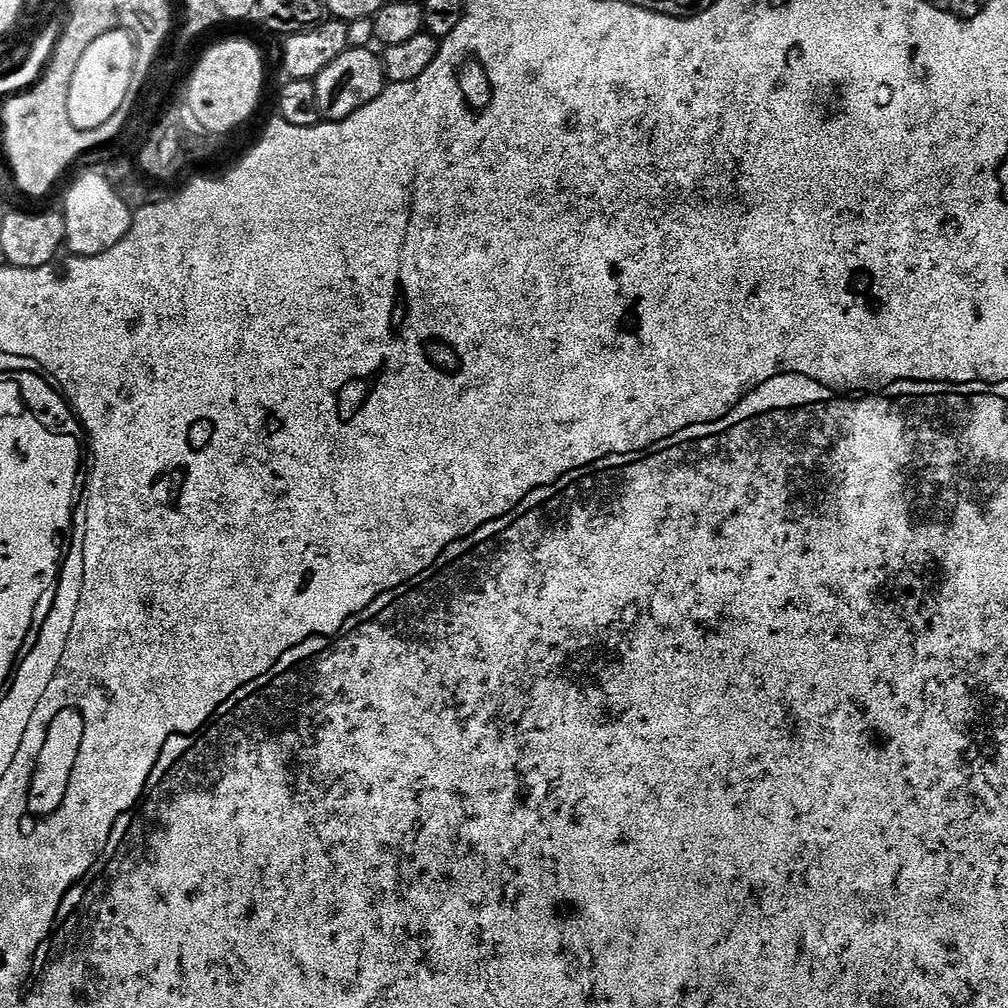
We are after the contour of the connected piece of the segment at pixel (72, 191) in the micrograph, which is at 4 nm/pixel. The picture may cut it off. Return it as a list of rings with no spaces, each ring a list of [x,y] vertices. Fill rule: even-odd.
[[[88,172],[81,180],[76,180],[68,188],[64,196],[64,239],[66,248],[74,256],[93,256],[106,254],[110,246],[118,246],[132,225],[133,209],[118,198],[111,179],[107,175],[99,176],[96,172]]]

